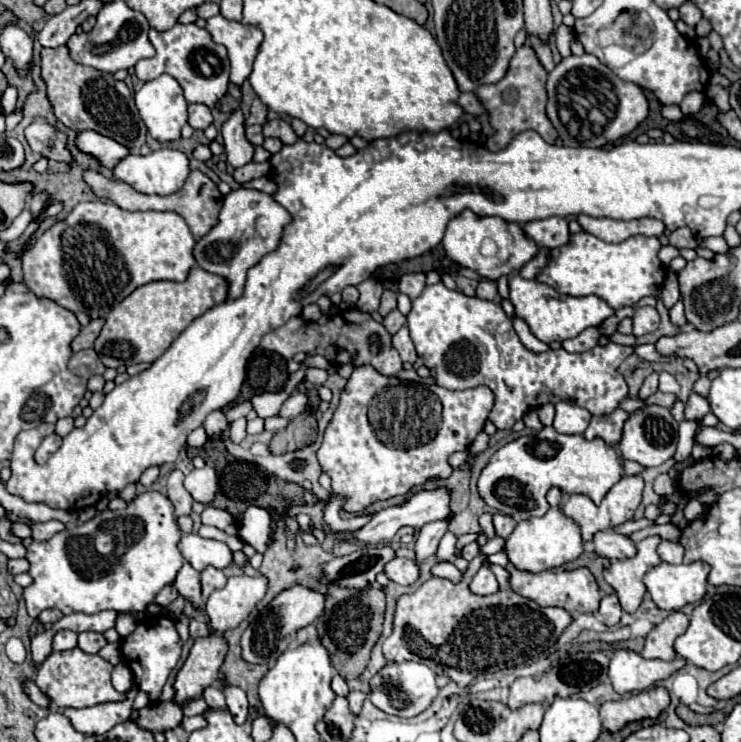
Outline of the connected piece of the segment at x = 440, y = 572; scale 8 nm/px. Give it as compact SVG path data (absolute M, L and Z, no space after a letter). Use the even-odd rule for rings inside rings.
M450 562L436 564L436 566L432 568L432 574L438 576L438 578L446 578L446 580L450 580L450 582L454 582L454 584L458 584L458 582L462 580L462 574L460 574L458 568L456 568L454 564L450 564Z

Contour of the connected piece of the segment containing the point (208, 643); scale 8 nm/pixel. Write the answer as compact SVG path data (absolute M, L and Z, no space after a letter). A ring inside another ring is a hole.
M220 636L198 638L176 674L174 680L174 698L178 706L186 706L188 702L202 698L202 692L220 678L220 664L224 660L228 646Z

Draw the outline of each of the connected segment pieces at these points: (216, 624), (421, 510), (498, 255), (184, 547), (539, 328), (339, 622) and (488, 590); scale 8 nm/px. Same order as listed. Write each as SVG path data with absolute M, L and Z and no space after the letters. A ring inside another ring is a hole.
M234 576L222 590L214 590L206 602L206 614L210 618L212 632L226 632L236 628L250 610L264 598L266 578L264 576Z
M440 486L440 488L434 488L434 490L420 490L420 492L414 492L404 504L388 506L388 508L376 512L374 518L366 526L362 526L354 536L360 538L362 542L374 546L374 544L388 542L396 534L396 530L402 528L402 526L412 526L414 530L418 530L418 528L422 528L428 522L446 518L448 514L450 514L450 488Z
M468 210L456 216L454 220L450 220L442 246L454 262L458 262L464 268L476 270L482 278L488 278L488 280L498 280L500 276L510 276L512 272L520 272L538 254L538 244L534 244L534 240L526 236L520 224L504 222L500 218L478 218ZM486 240L492 240L492 244L496 246L494 254L490 256L480 252L482 242Z
M184 534L178 548L186 558L186 562L190 562L192 568L198 572L202 572L202 568L206 566L224 570L234 562L232 552L224 542L206 540L206 538L200 538L198 534Z
M514 274L510 278L510 302L516 308L516 316L522 318L528 324L530 332L546 344L554 340L562 342L574 338L588 326L598 326L604 318L614 314L614 310L598 296L582 296L582 298L564 296L538 280L524 280L520 274Z
M366 588L358 592L356 596L340 602L332 608L332 612L324 614L318 624L318 638L322 640L324 648L328 650L328 656L332 660L332 666L338 670L338 674L346 680L358 678L370 660L370 652L376 644L376 640L382 634L382 622L384 622L384 610L386 610L386 594L380 588Z
M482 566L482 568L474 574L474 578L472 578L472 582L470 582L470 592L480 594L480 596L498 592L498 582L496 582L494 572L492 572L490 568Z

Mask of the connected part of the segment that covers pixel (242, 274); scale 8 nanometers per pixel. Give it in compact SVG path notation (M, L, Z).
M240 186L238 190L232 190L228 196L224 196L220 222L208 232L208 236L196 242L194 258L202 270L220 274L228 280L228 294L230 300L234 300L244 292L246 272L254 268L254 264L258 264L262 256L278 248L286 224L290 224L290 212L286 212L286 208L282 208L270 194Z

